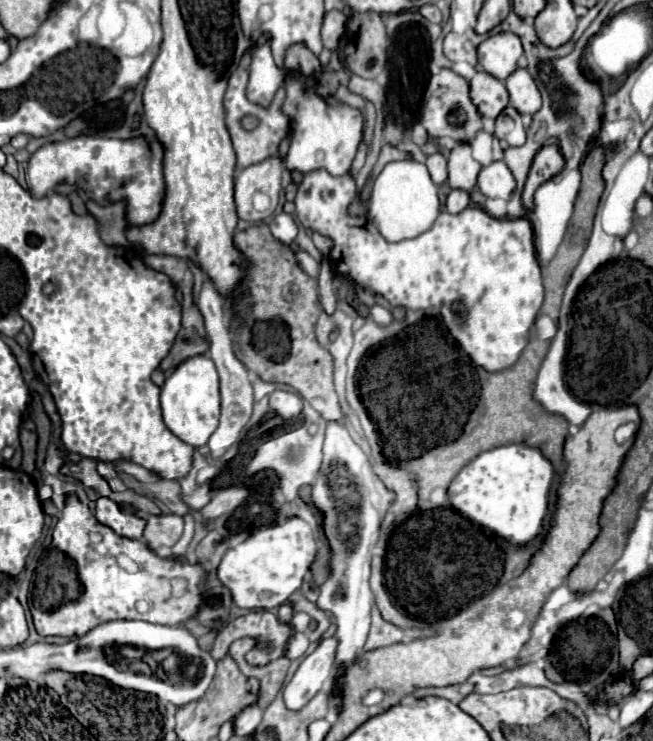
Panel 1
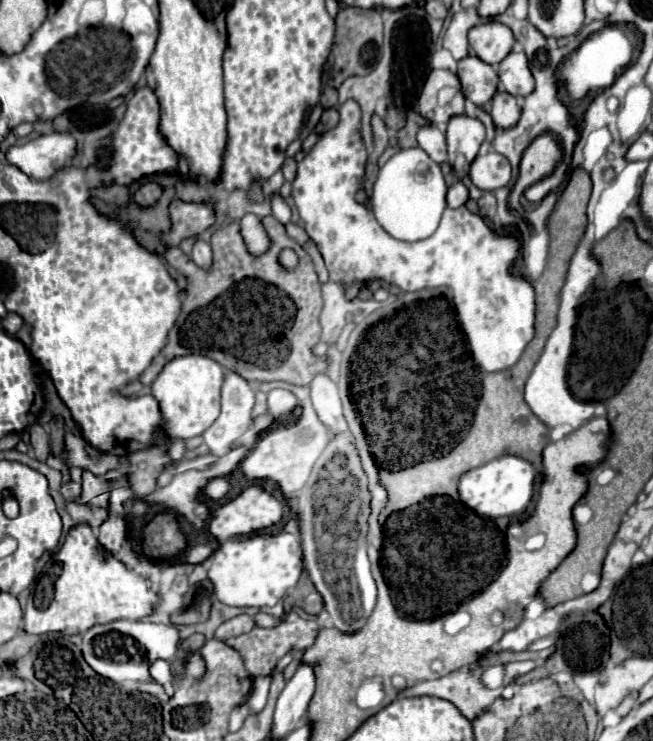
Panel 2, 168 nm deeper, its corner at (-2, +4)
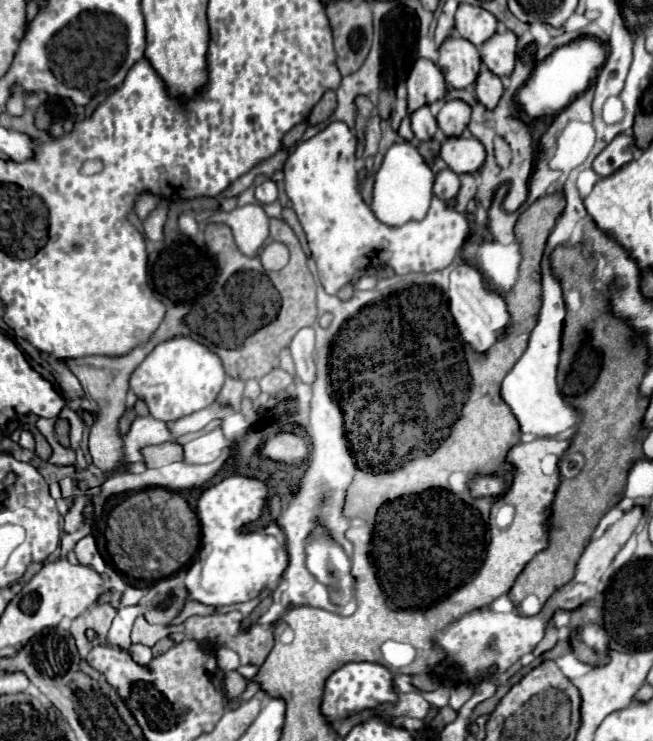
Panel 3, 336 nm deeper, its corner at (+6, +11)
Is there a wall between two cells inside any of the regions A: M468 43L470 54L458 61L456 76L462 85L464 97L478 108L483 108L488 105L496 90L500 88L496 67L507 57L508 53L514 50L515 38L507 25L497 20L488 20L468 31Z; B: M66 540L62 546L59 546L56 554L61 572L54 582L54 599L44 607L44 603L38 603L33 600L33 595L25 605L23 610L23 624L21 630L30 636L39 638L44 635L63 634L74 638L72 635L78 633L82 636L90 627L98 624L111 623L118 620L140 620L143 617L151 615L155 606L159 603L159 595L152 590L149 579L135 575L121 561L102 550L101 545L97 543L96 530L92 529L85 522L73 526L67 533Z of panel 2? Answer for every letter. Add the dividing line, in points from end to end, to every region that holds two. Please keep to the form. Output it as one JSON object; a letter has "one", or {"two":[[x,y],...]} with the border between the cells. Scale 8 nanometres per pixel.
{"A":{"two":[[470,53],[475,53],[495,67]]},"B":"one"}

